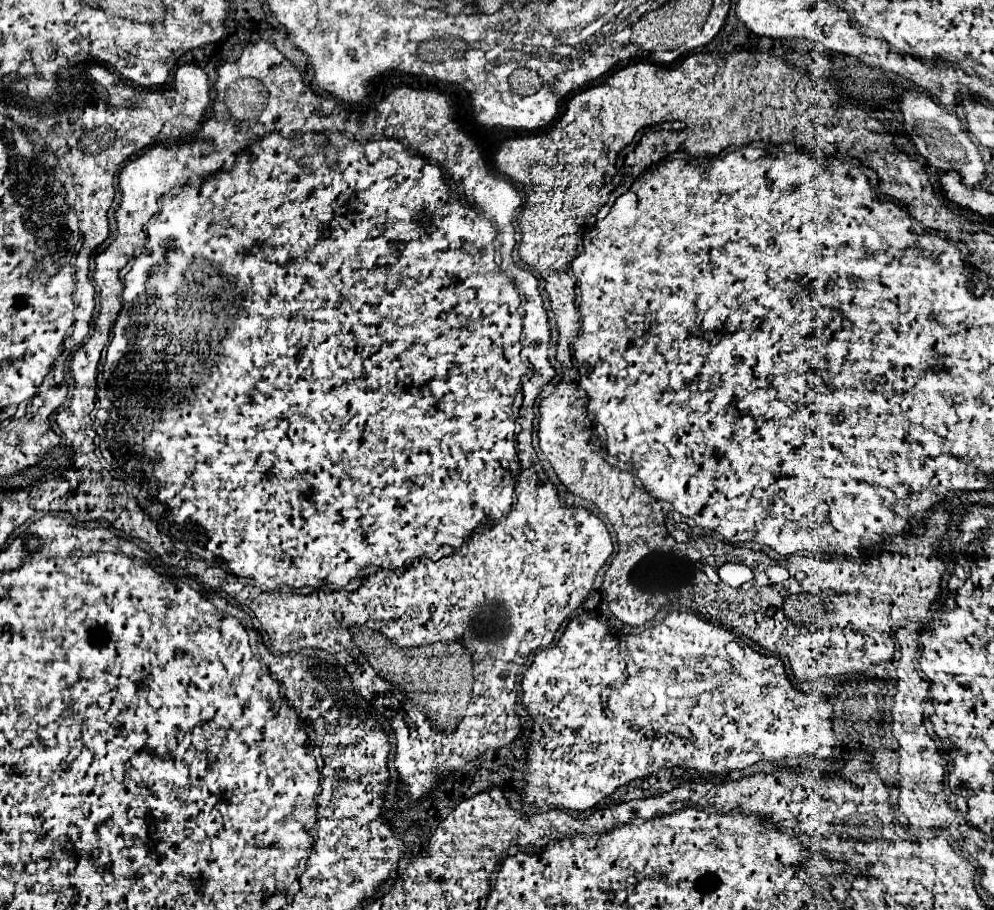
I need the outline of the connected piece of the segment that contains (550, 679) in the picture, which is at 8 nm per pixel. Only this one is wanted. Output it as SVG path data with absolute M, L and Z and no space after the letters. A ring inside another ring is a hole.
M586 612L584 616L578 616L568 624L556 646L550 646L534 656L532 666L522 676L522 692L524 692L522 702L526 704L528 714L534 718L534 728L530 736L530 754L528 754L530 764L526 776L528 786L522 790L522 800L528 804L536 804L538 808L556 806L562 810L582 812L586 808L592 808L604 796L612 794L618 786L628 784L630 780L636 778L658 774L658 770L662 768L682 767L694 769L701 774L726 772L726 780L738 780L760 772L770 774L786 769L788 765L793 767L792 759L798 756L816 756L815 761L819 758L830 758L834 746L830 702L826 702L823 691L822 694L814 693L813 680L801 682L795 678L788 656L782 658L777 654L760 654L754 648L750 648L744 640L740 640L734 632L688 612L672 612L658 626L628 636L608 634L608 628L596 616ZM614 684L620 684L620 688L616 688L616 700L612 698L606 700L606 694Z

